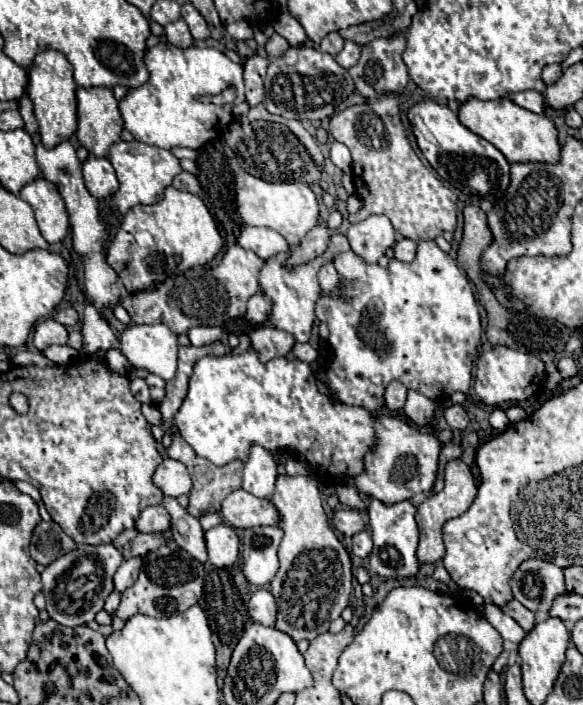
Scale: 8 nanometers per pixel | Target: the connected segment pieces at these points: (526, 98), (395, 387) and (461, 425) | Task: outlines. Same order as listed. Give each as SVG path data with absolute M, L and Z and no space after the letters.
M526 90L526 92L514 92L514 94L508 94L508 98L512 102L516 102L518 106L526 108L526 110L532 110L536 114L544 114L546 110L546 102L544 102L544 94L542 92L536 92L536 90Z
M390 382L384 390L384 402L388 410L402 410L406 402L406 386L400 382Z
M450 406L446 412L444 412L444 418L448 422L450 428L456 428L456 430L464 430L468 426L468 414L464 412L462 406Z

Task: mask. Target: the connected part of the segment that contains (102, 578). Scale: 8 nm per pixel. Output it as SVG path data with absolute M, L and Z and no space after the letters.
M82 544L76 550L54 560L40 576L42 594L46 598L46 612L50 618L62 626L76 628L94 620L94 616L104 608L104 600L114 590L112 578L118 566L124 562L122 550L114 544L88 546Z

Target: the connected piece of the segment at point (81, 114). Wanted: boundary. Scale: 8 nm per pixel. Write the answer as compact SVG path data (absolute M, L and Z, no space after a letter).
M78 88L78 140L92 156L108 156L108 148L120 140L124 128L118 102L110 88Z

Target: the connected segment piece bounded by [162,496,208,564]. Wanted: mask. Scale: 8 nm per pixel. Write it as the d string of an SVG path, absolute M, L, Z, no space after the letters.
M164 496L162 506L170 512L172 516L172 532L174 532L174 540L178 542L178 546L188 552L190 556L194 556L196 560L200 560L202 564L208 564L208 552L206 552L206 544L204 544L204 530L198 522L198 518L190 516L186 512L186 508L182 508L176 498L172 496Z

